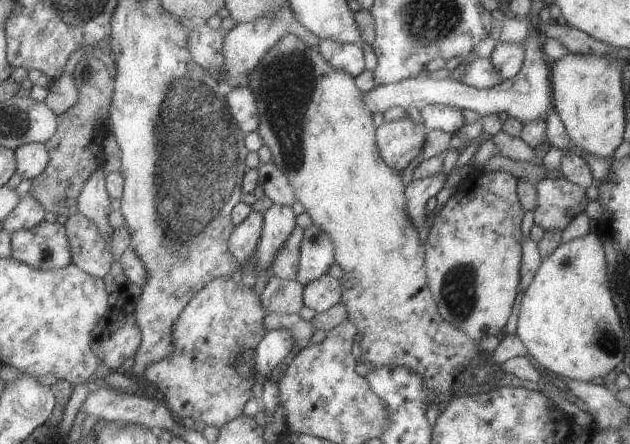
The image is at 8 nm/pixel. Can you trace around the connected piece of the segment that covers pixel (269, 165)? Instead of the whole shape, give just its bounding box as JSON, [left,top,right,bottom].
[256,161,295,206]

